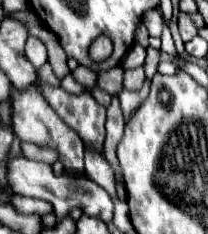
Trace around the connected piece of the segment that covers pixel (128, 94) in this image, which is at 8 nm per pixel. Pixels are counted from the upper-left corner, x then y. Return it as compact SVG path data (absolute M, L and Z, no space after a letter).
M145 82L143 84L143 88L139 90L139 92L131 92L131 90L123 90L121 94L119 94L119 100L121 100L121 110L123 110L123 114L125 114L125 118L131 118L131 114L133 114L133 110L147 98L147 94L149 94L149 82Z

